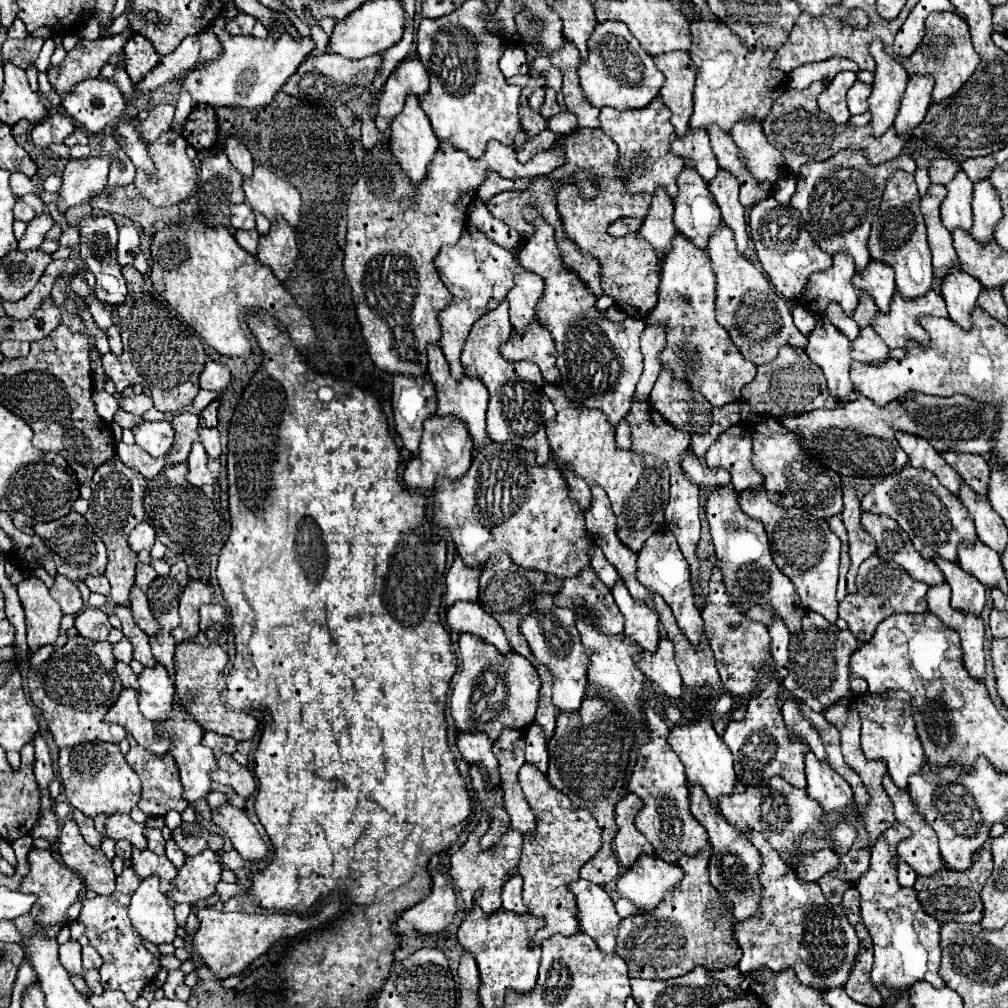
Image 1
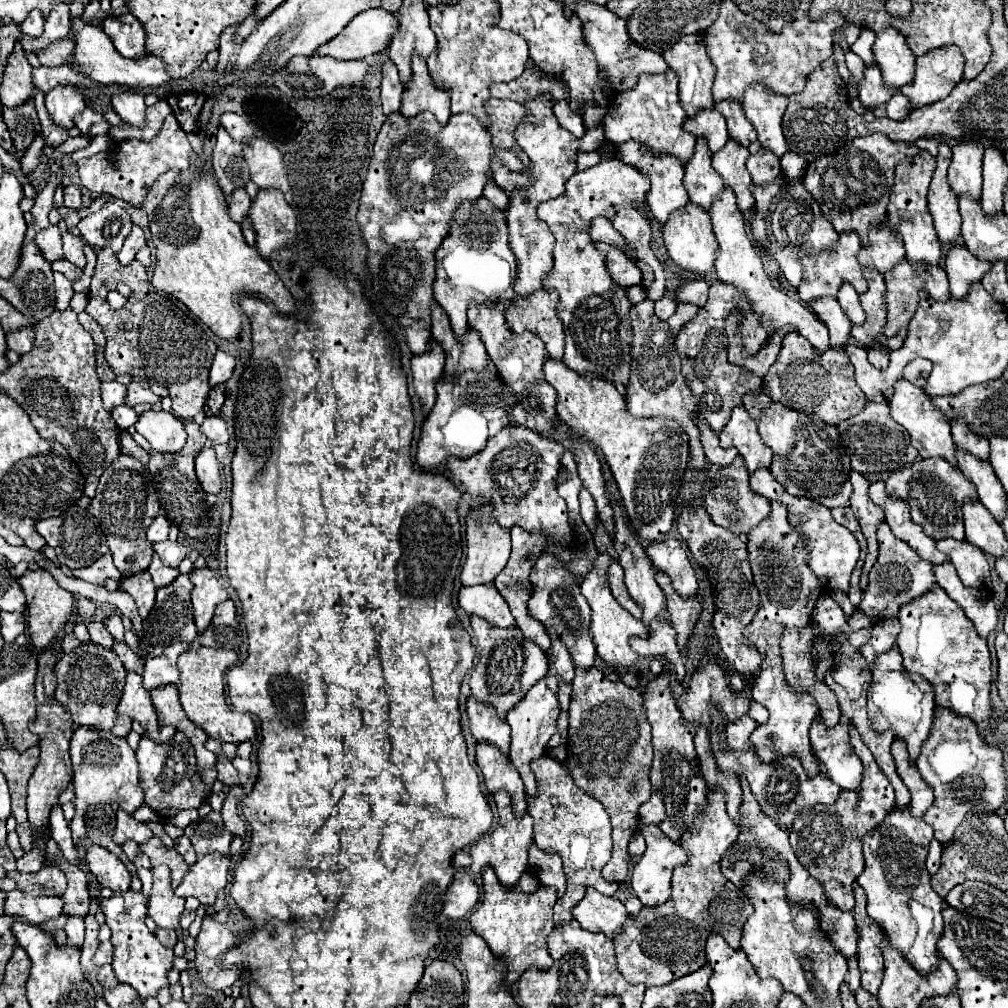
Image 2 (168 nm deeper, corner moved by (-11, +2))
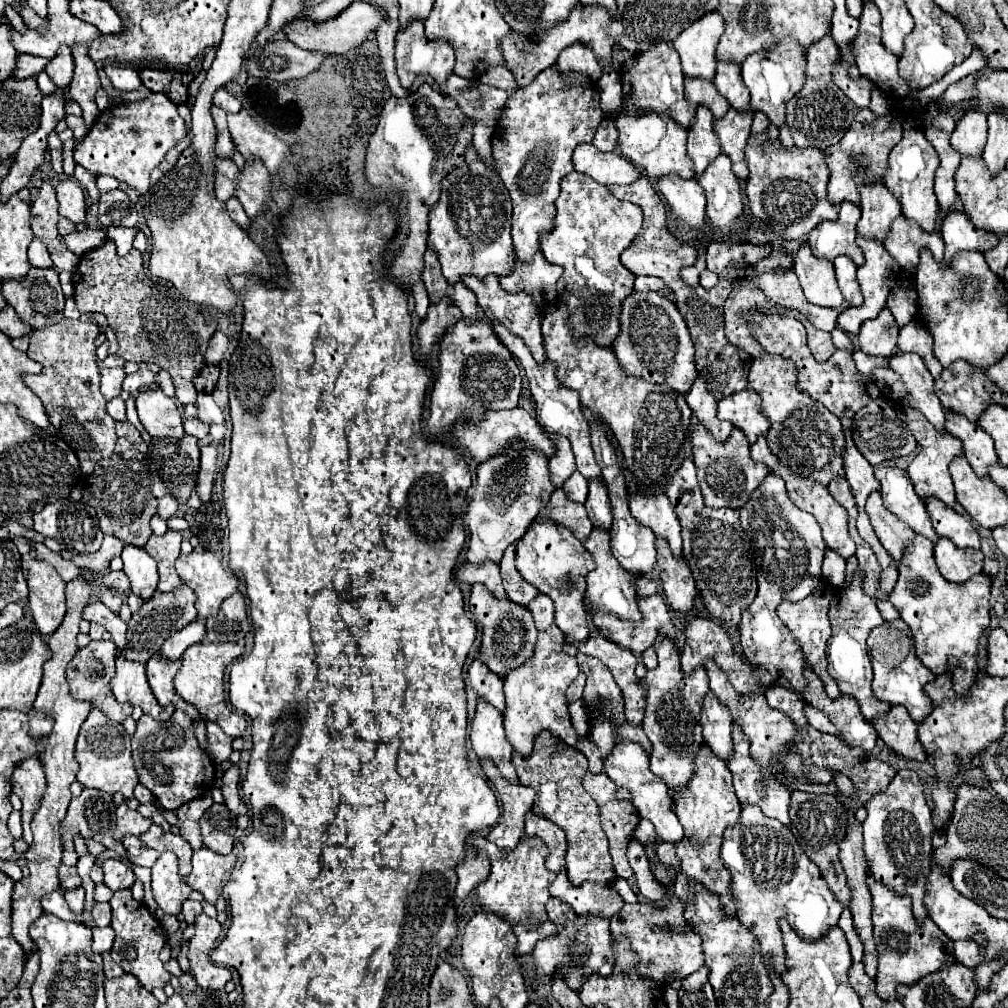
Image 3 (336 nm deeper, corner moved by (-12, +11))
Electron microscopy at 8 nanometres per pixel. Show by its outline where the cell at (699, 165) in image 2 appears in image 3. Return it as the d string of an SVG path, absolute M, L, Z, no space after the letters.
M697 109L695 113L695 123L689 129L689 141L687 141L687 155L693 161L695 175L701 175L709 163L717 159L719 141L717 135L713 133L713 115L709 109Z

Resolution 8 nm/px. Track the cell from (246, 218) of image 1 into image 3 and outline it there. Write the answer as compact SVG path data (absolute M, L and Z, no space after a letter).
M215 159L215 195L219 201L229 201L235 197L239 185L239 167L233 161Z

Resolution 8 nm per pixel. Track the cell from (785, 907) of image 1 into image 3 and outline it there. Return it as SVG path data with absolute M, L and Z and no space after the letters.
M733 729L733 757L729 761L729 771L733 773L733 785L735 785L739 803L757 805L763 811L763 815L775 817L785 827L789 827L787 809L789 809L789 795L791 793L783 785L777 785L777 781L773 781L773 777L769 777L765 771L757 769L755 761L751 761L751 757L749 757L749 741L739 729Z

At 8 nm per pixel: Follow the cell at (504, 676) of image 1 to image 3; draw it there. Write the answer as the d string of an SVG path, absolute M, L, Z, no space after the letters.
M473 585L469 597L469 609L483 629L483 645L479 649L479 661L485 663L495 675L505 679L509 671L517 669L519 665L527 663L533 657L537 643L537 629L529 609L511 601L493 599L493 595L489 595L489 591L483 585Z

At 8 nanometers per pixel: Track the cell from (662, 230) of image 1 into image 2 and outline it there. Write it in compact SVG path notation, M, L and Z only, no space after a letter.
M622 142L622 144L618 146L616 158L620 158L622 162L626 162L626 164L630 164L630 166L636 166L636 168L640 168L642 172L648 174L648 178L650 178L650 190L648 190L648 194L646 194L646 202L648 202L650 212L654 214L654 218L656 218L660 224L666 224L666 222L668 222L668 216L670 216L674 210L680 210L682 206L686 206L688 198L686 198L686 188L684 188L684 184L682 184L684 166L682 166L682 162L680 162L676 156L656 156L656 154L648 152L644 144L638 144L638 142Z

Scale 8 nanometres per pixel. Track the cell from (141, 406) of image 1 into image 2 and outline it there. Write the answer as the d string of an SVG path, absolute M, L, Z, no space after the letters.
M132 382L132 384L128 386L126 404L128 404L128 406L136 406L136 404L142 404L142 402L154 406L154 404L160 402L160 396L156 396L150 388L142 388L138 382Z

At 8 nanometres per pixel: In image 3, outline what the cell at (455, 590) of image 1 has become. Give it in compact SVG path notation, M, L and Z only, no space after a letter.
M527 453L521 461L493 457L485 461L485 465L477 465L477 489L465 511L465 523L469 527L467 561L471 565L481 565L485 561L499 563L507 545L523 537L539 509L549 501L551 493L553 485L549 481L547 461L545 457L537 457L537 453Z

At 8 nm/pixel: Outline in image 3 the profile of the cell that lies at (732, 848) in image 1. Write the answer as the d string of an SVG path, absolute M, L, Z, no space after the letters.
M713 693L705 695L703 711L699 719L703 727L703 739L705 745L725 763L729 763L733 753L733 739L731 739L731 721L729 721L729 709L725 705L717 703L717 697Z

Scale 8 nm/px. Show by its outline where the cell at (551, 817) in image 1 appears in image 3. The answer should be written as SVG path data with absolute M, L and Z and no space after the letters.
M541 733L535 739L531 757L521 757L519 753L513 753L513 765L517 769L519 781L537 789L533 813L557 823L567 835L565 861L571 885L579 887L585 881L613 881L617 875L611 865L609 843L601 827L601 813L597 809L597 803L581 785L581 779L587 773L587 757L579 749L561 741L559 737L553 737L551 733Z

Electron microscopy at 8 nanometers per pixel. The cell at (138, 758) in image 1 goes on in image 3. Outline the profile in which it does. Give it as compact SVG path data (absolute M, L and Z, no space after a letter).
M179 709L169 721L155 721L153 717L143 715L137 721L137 731L131 743L139 783L143 783L165 809L179 809L211 791L211 779L215 781L215 763L211 767L209 755L199 749L195 739L193 721Z

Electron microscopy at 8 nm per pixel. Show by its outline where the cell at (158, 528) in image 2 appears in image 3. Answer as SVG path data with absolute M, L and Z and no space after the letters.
M165 495L165 497L159 501L159 507L157 507L157 515L159 515L163 521L167 521L169 517L173 517L173 515L175 515L175 511L177 511L177 501L175 501L173 497Z

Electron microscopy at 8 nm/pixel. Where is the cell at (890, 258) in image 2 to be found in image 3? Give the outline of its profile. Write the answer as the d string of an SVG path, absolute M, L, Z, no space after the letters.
M881 185L861 187L861 219L857 223L857 233L861 237L875 239L883 243L891 231L891 225L901 217L899 201Z

